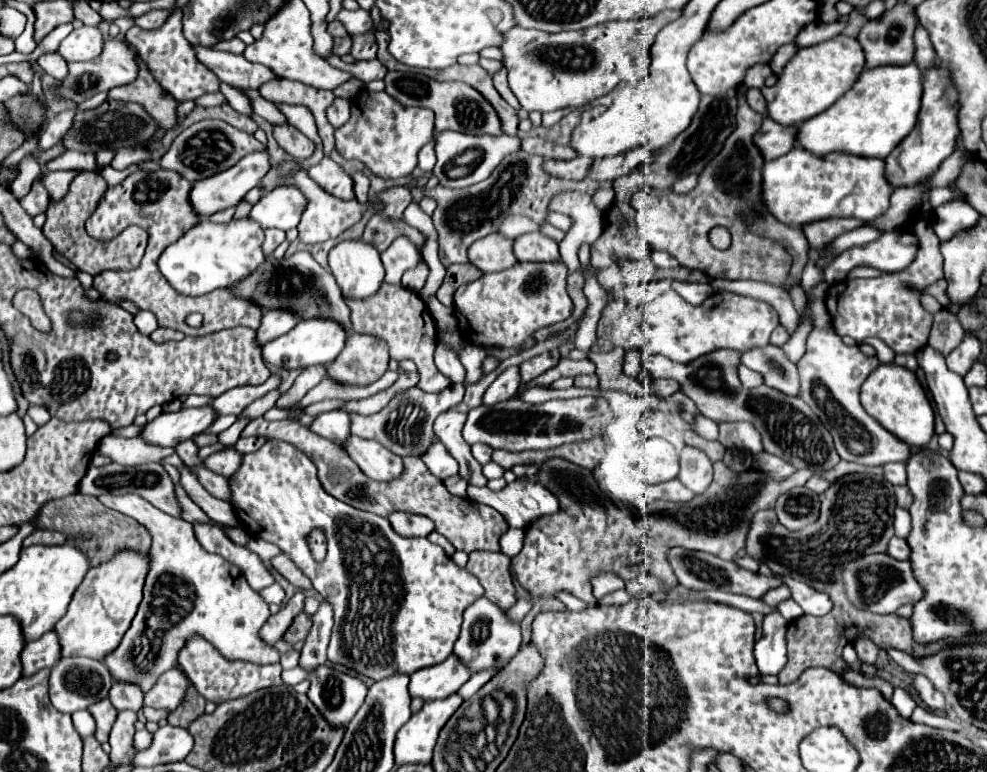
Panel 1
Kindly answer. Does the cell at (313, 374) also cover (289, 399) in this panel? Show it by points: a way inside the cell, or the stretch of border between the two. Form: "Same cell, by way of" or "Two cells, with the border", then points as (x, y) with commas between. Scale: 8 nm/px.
Same cell, by way of (302, 385)

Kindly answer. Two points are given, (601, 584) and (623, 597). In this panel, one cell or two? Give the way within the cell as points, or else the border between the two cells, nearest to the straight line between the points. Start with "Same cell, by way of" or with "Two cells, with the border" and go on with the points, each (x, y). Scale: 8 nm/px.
Two cells, with the border (599, 600), (602, 599), (604, 595), (612, 593), (612, 591), (625, 589)

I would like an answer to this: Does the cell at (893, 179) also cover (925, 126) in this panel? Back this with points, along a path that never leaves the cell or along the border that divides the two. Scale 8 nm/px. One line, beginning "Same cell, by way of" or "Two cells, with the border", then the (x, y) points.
Same cell, by way of (901, 179), (913, 173), (926, 149)

